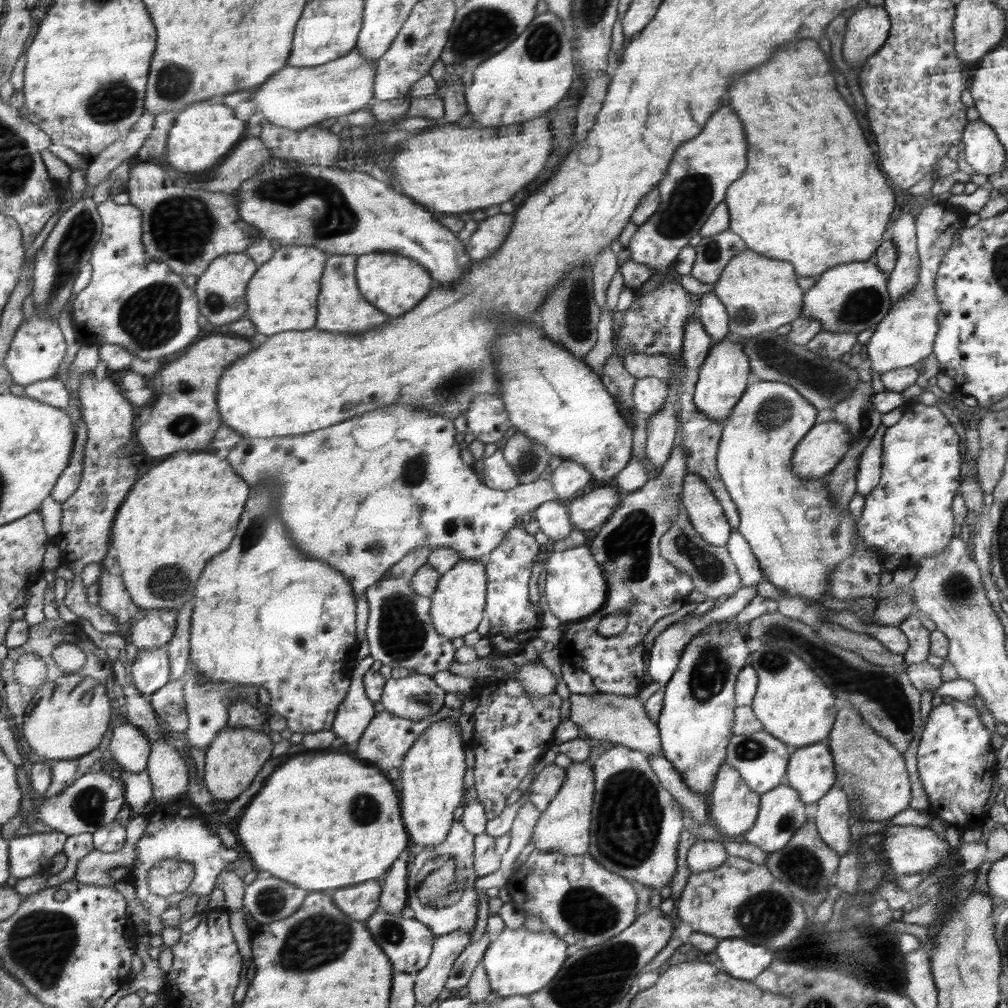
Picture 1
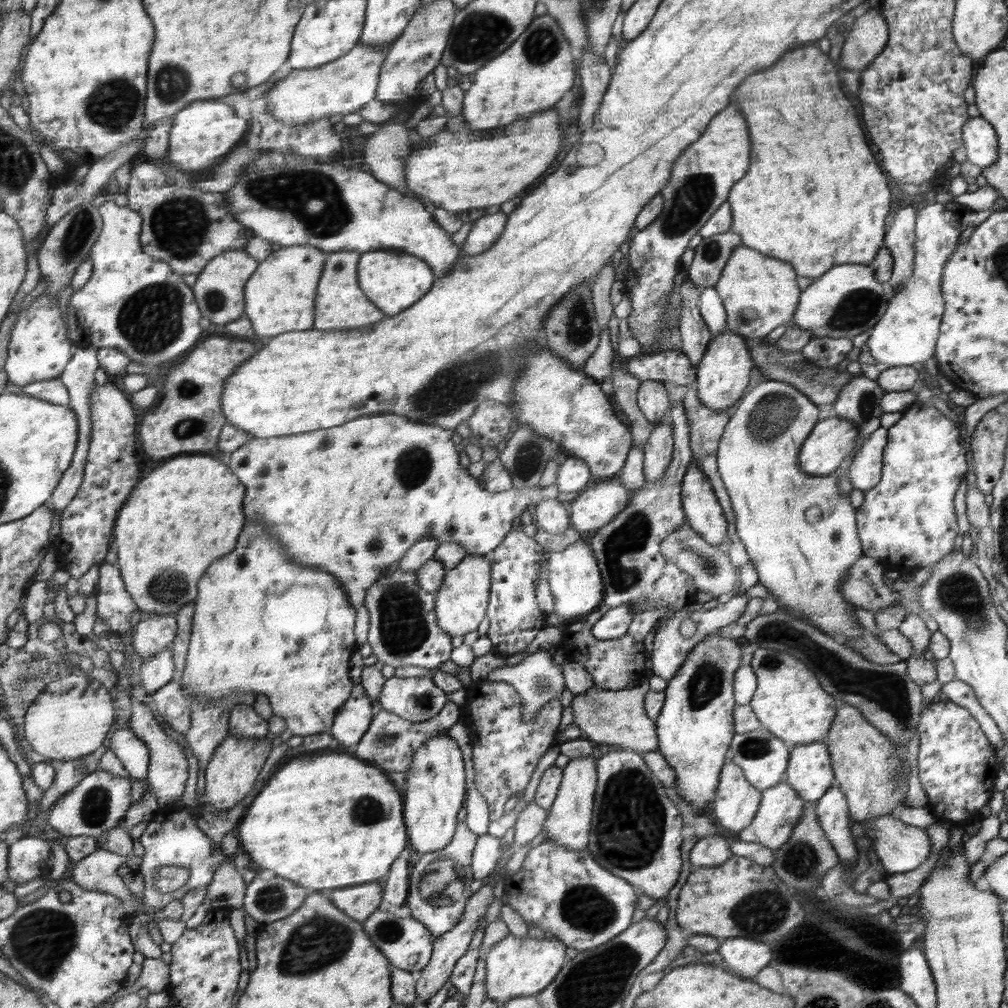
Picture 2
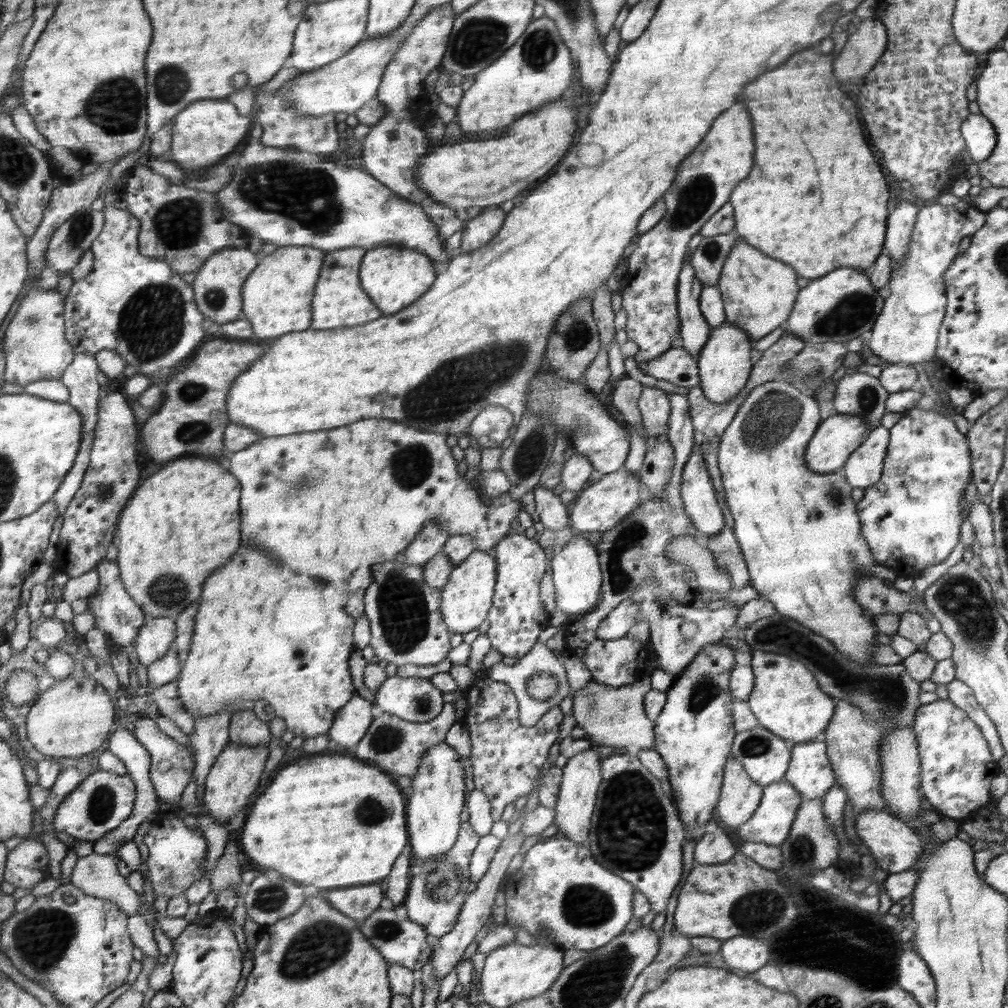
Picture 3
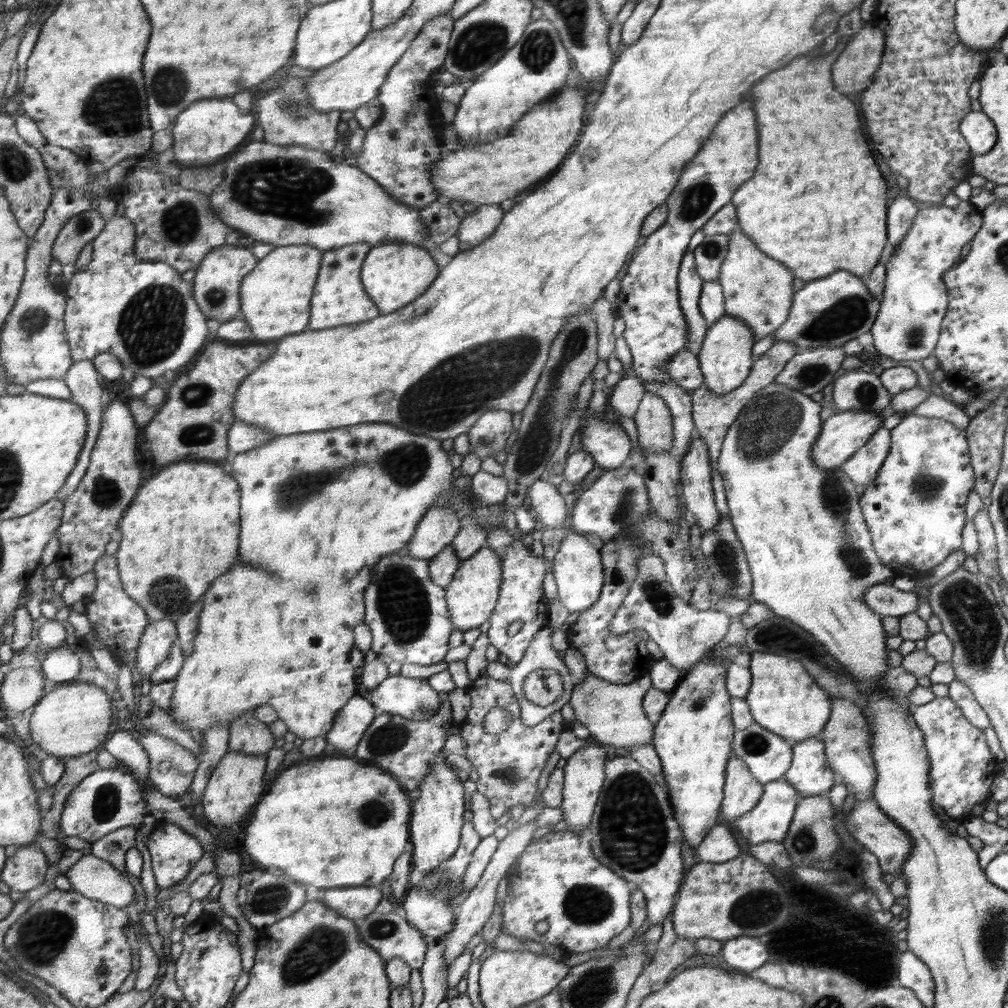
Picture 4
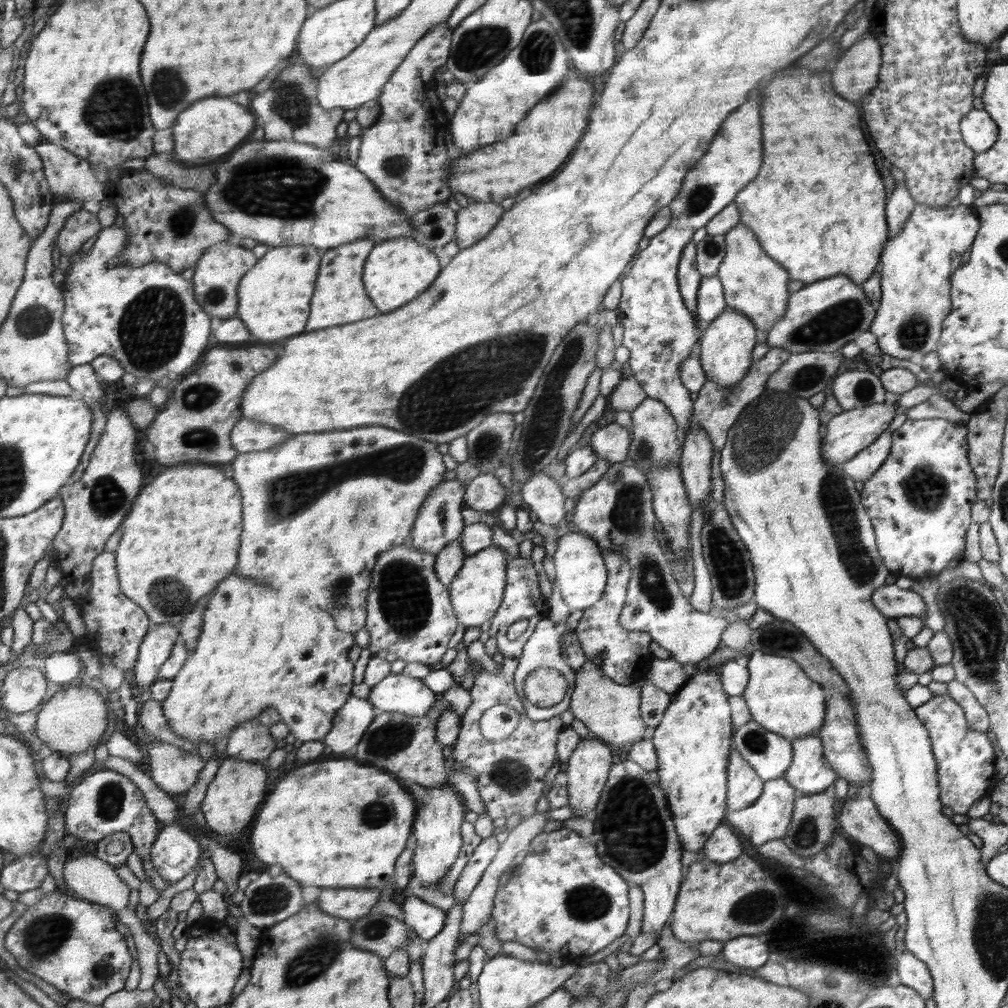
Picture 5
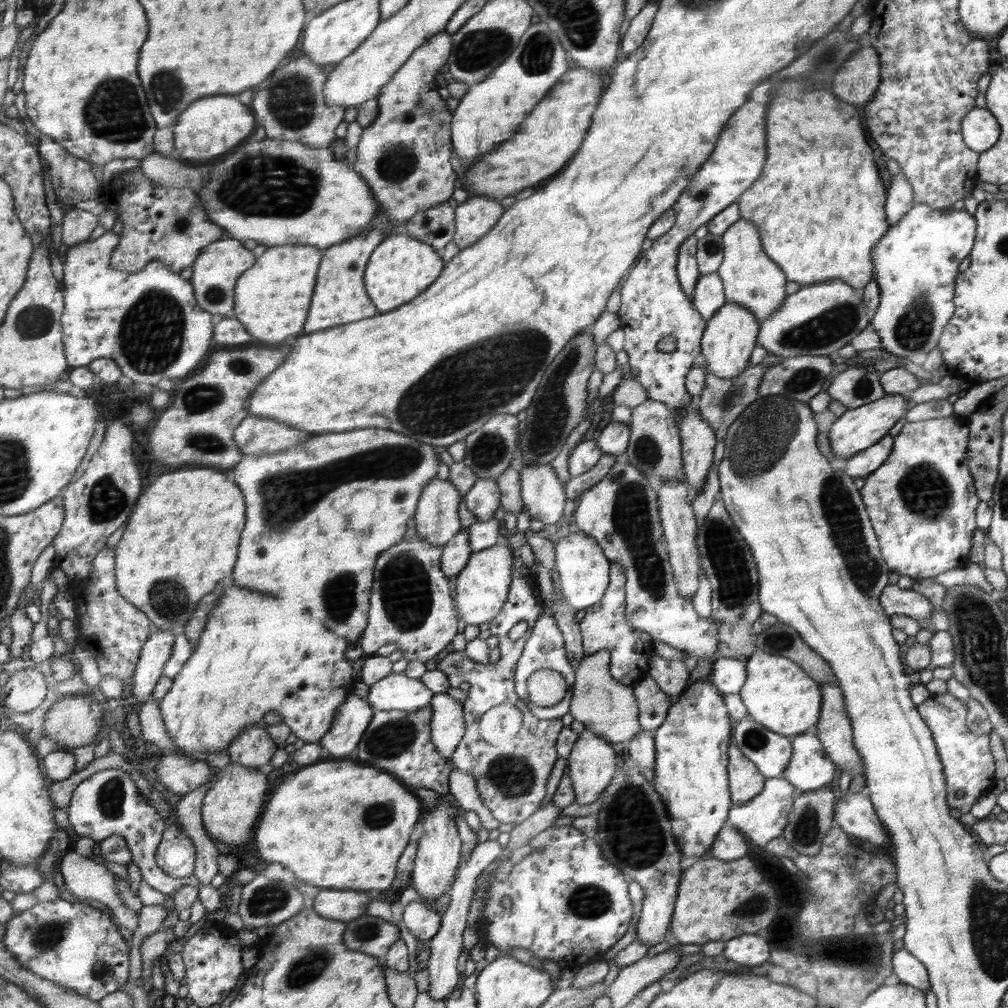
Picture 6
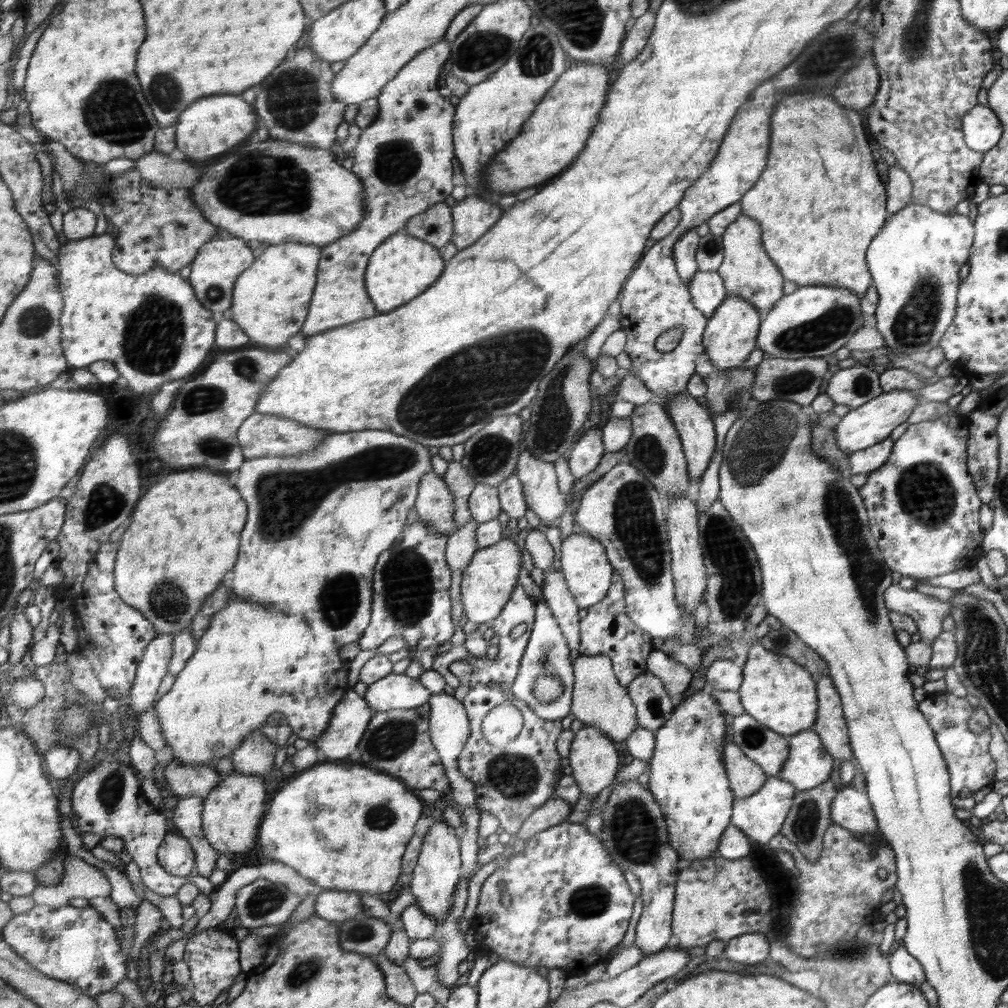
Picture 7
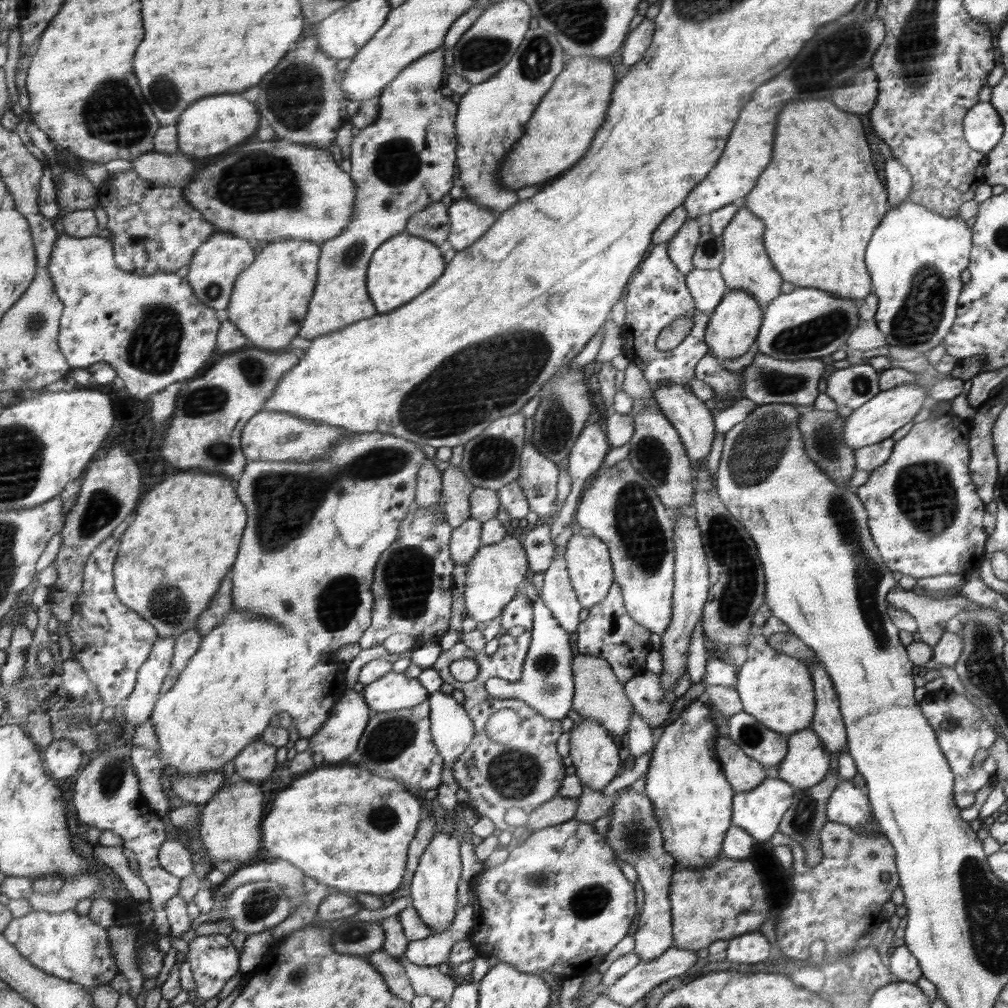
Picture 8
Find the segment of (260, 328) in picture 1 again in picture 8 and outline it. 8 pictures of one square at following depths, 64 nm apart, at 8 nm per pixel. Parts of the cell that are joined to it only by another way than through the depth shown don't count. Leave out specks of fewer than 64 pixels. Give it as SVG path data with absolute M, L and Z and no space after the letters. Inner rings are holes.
M298 238L269 243L258 254L258 262L241 274L229 308L229 319L240 324L242 334L260 348L280 350L296 334L308 312L317 282L321 245Z

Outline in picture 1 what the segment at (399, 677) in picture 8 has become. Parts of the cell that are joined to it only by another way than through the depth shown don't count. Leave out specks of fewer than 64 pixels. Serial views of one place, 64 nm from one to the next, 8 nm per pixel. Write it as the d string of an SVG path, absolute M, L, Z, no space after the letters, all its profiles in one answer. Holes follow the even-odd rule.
M415 673L403 678L390 678L384 684L378 709L402 718L420 720L444 708L445 693L431 675Z

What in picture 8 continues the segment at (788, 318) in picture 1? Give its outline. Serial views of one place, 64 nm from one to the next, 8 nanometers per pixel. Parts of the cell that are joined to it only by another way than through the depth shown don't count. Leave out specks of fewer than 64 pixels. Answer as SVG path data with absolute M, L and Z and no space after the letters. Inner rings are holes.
M740 202L736 216L732 217L730 224L721 234L724 239L725 256L719 269L727 291L745 291L752 298L756 298L760 306L768 306L770 302L774 301L774 298L781 297L781 286L784 280L765 249L765 228L762 219L752 214Z

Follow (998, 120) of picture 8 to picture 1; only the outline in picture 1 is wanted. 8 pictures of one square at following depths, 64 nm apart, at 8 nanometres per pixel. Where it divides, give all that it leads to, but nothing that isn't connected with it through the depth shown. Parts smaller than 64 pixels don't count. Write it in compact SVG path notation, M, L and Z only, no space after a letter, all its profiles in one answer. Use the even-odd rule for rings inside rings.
M980 119L970 121L970 130L966 130L966 138L962 138L962 143L966 147L964 148L964 162L972 166L974 173L990 176L990 174L998 174L1000 170L1004 170L1007 151L993 127L988 126Z

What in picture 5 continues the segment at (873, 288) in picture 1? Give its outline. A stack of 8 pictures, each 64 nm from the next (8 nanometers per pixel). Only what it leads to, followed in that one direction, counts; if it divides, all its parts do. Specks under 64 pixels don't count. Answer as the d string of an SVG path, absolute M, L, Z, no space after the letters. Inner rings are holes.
M836 274L810 284L805 284L801 290L794 292L789 298L789 308L786 310L782 320L776 322L768 332L766 332L766 342L770 347L782 347L788 349L790 354L812 352L834 352L842 348L844 344L856 340L860 334L872 329L874 318L876 317L879 302L870 301L866 297L864 287L856 284L844 274Z

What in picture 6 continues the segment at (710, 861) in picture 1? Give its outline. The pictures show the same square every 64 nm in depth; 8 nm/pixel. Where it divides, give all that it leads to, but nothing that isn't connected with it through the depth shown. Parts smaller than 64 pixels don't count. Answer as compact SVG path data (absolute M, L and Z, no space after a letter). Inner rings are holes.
M728 822L722 825L722 830L716 838L714 845L710 847L711 858L728 862L747 856L748 846L744 834Z

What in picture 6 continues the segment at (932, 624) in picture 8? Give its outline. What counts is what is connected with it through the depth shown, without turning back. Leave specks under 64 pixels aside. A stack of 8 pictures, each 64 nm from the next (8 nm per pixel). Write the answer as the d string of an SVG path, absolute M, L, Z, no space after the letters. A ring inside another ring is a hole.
M886 585L878 597L885 613L891 618L894 614L910 616L921 624L922 629L929 626L932 615L932 604L928 598L923 597L912 589L902 589L898 585Z

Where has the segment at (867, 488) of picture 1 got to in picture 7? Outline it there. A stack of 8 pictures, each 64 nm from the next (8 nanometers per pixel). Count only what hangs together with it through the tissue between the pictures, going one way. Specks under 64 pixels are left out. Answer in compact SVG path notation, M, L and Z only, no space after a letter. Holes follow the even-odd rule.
M886 437L884 441L879 442L877 445L850 453L848 466L850 466L852 475L871 473L873 470L880 468L888 460L894 442L895 440L891 437Z

